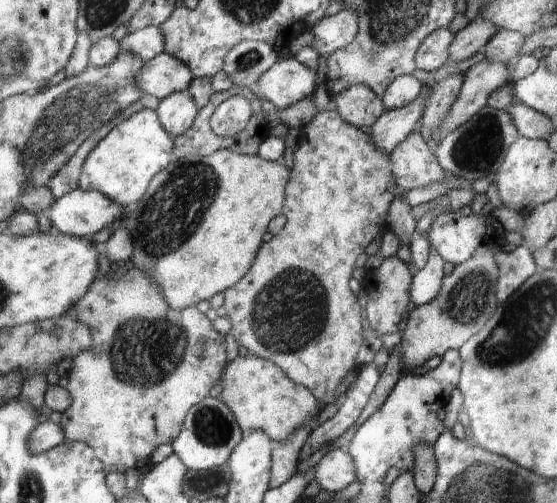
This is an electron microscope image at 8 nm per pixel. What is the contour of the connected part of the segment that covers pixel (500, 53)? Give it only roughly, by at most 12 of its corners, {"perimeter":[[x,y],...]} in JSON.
{"perimeter":[[499,30],[482,53],[490,62],[511,65],[526,37]]}

